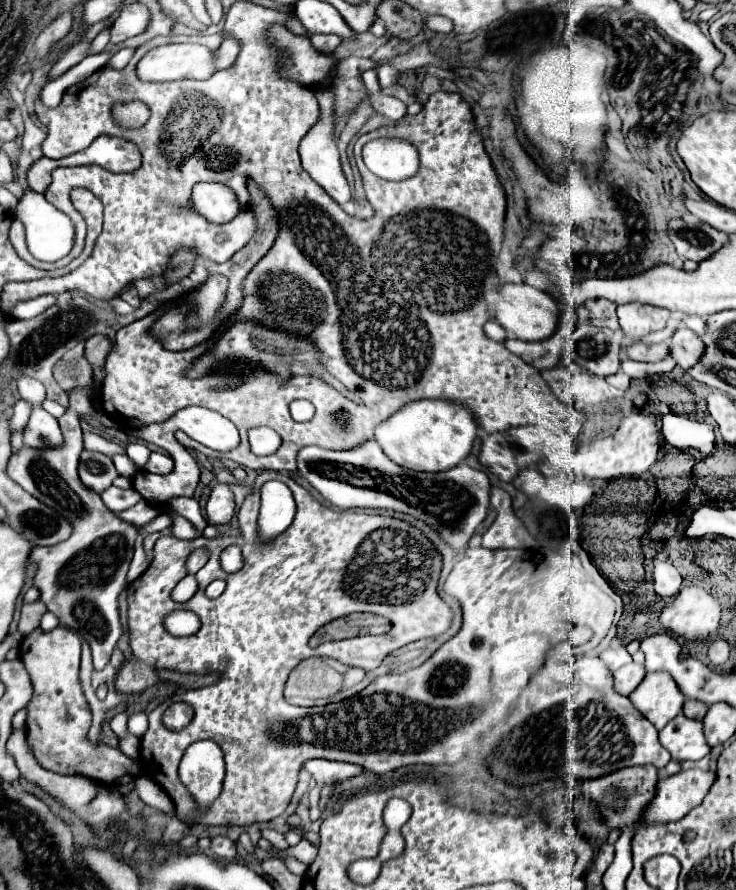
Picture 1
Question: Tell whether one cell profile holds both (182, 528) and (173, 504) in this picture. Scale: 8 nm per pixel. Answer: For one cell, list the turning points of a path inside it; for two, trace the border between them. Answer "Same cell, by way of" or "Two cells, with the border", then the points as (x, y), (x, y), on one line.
Two cells, with the border (173, 513), (183, 516), (186, 520), (192, 522), (199, 530), (199, 533), (202, 534)

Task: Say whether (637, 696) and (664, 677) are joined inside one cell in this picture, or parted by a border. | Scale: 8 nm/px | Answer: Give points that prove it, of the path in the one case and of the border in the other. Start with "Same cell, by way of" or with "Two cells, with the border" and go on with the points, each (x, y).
Same cell, by way of (650, 686)

